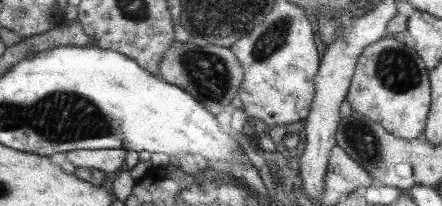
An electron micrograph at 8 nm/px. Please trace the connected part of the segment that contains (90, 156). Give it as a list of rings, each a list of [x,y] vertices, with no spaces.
[[[75,149],[64,152],[62,160],[67,160],[75,168],[100,170],[111,178],[111,172],[117,172],[123,166],[125,150],[123,149]]]

